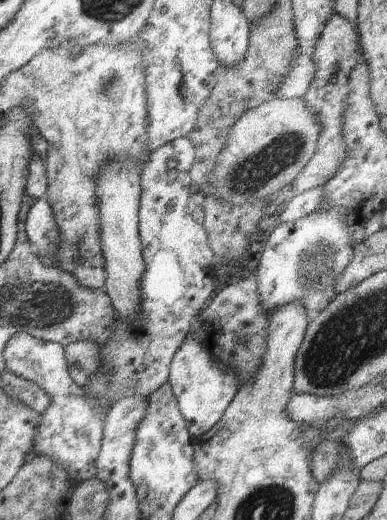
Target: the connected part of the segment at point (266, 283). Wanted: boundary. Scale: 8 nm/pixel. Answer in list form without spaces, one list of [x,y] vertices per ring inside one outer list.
[[[343,209],[313,211],[297,220],[280,223],[273,230],[266,233],[267,239],[263,243],[263,251],[260,253],[254,275],[257,283],[258,299],[267,320],[273,314],[273,311],[280,306],[295,301],[299,301],[311,317],[334,298],[334,284],[349,264],[352,257],[352,248],[354,247],[348,228],[342,221],[345,213]]]

